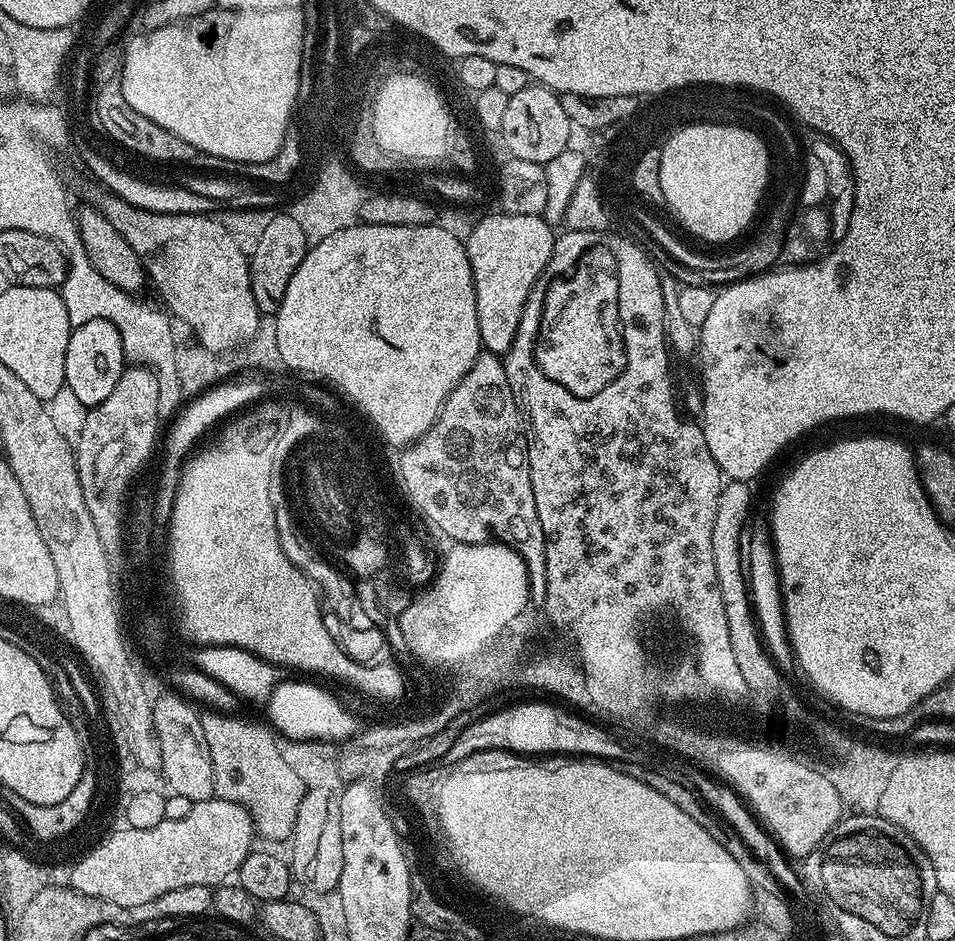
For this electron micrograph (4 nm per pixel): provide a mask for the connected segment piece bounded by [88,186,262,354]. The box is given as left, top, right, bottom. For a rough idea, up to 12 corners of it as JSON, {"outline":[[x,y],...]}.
{"outline":[[88,192],[205,353],[262,327],[250,256],[211,215]]}

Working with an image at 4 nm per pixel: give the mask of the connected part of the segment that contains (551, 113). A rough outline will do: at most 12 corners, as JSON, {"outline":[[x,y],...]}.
{"outline":[[532,82],[498,132],[509,157],[545,165],[568,150],[559,95]]}

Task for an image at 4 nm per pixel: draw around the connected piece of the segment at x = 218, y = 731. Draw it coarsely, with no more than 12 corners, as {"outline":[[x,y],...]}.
{"outline":[[201,715],[213,790],[287,841],[306,780],[272,748],[267,723]]}

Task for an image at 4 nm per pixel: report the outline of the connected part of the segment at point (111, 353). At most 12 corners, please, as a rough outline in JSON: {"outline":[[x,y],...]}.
{"outline":[[105,320],[72,329],[64,382],[86,410],[109,398],[125,367]]}

